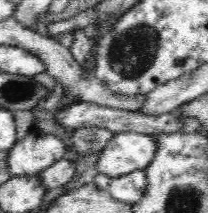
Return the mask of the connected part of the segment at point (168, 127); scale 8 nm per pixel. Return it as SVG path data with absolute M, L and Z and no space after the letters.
M82 102L74 108L70 108L64 113L56 114L56 119L64 126L74 130L82 124L98 125L102 128L112 130L116 133L138 132L146 135L168 135L173 133L185 133L187 130L187 120L177 112L140 112L132 110L122 110L120 108L97 106L92 103Z

